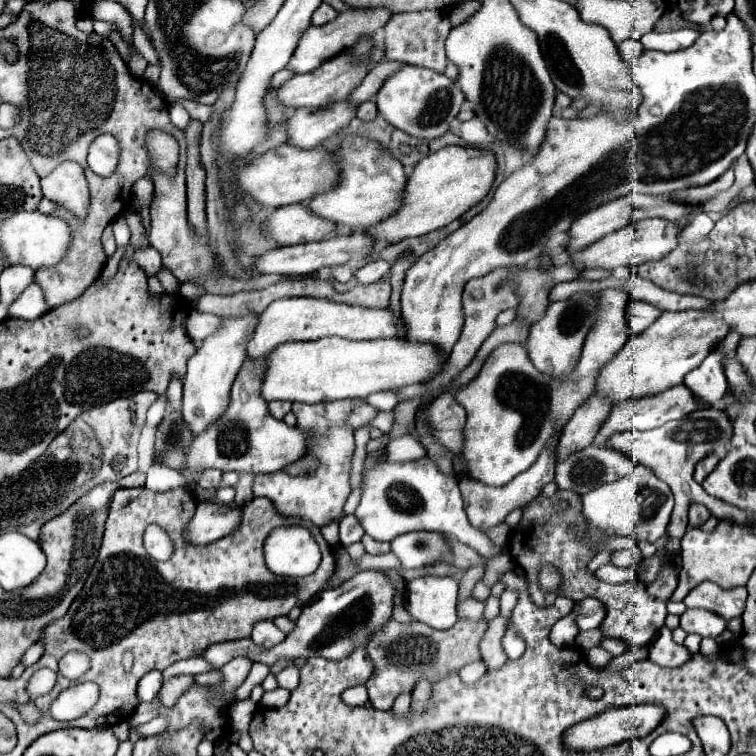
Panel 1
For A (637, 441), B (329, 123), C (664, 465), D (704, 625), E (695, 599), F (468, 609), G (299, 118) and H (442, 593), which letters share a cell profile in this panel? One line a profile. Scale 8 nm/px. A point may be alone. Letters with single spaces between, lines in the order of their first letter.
A C
B G
D
E
F
H

